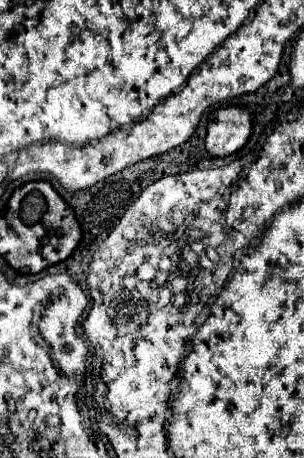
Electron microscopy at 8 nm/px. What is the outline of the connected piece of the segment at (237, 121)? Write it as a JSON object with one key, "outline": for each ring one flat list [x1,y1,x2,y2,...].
{"outline":[[226,106,212,112,206,126,206,152,210,156,230,156,238,152,252,132,252,114,246,108]]}

